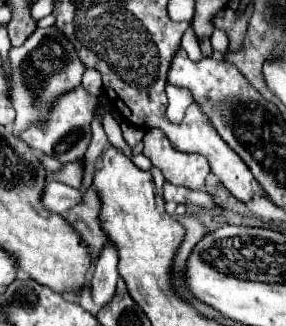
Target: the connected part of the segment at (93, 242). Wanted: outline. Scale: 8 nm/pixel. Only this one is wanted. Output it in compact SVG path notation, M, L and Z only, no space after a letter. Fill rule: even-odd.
M94 187L84 191L84 203L72 207L66 221L80 233L84 243L90 247L92 261L96 261L102 245L108 241L108 235L100 225L100 197Z

